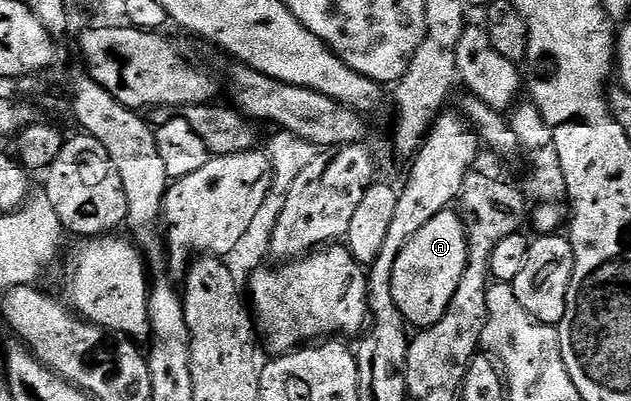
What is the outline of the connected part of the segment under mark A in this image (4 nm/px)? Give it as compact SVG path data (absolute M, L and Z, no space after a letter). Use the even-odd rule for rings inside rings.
M448 208L433 216L433 220L429 220L429 224L425 224L425 228L421 228L421 232L413 235L409 244L405 244L405 248L401 248L401 256L397 258L397 264L393 268L393 300L397 300L397 306L401 308L405 320L412 327L432 326L447 315L453 296L467 270L469 230L464 219L456 211L455 215L453 211L454 209Z

